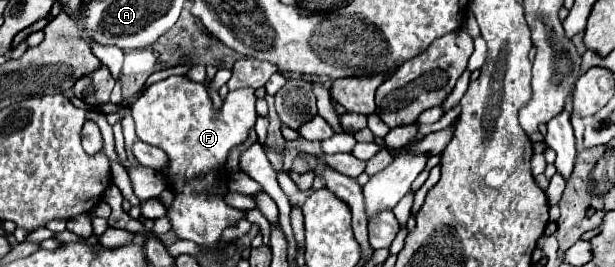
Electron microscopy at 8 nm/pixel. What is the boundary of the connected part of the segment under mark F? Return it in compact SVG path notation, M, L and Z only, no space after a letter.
M173 75L167 77L155 85L151 85L131 107L137 137L149 145L161 147L169 155L169 167L163 169L165 179L169 179L169 185L175 191L175 201L167 207L169 221L177 233L179 239L193 241L202 247L218 247L221 231L229 225L235 225L239 219L243 219L243 211L233 209L225 205L223 197L207 197L205 189L211 187L215 181L223 179L223 163L227 159L227 151L247 139L249 129L255 125L257 113L255 113L255 89L249 87L235 89L227 93L227 99L223 101L223 109L217 113L211 105L211 97L207 93L207 87L203 83L191 81L187 75Z

